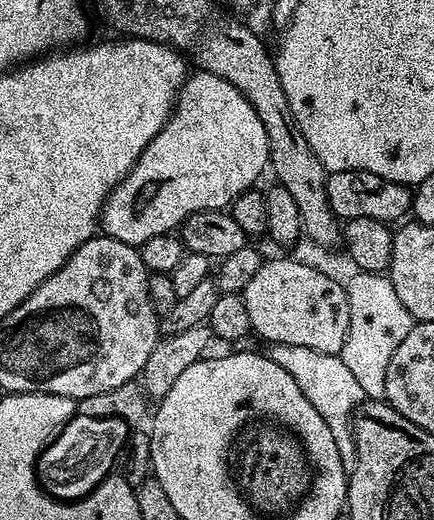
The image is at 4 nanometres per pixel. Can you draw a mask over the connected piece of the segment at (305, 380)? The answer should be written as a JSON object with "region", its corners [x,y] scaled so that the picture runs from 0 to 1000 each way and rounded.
{"region":[[[627,662],[615,681],[643,710],[654,710],[680,725],[680,740],[698,748],[698,763],[717,771],[717,781],[735,792],[735,802],[753,810],[753,825],[763,825],[763,840],[772,848],[772,863],[781,863],[781,879],[797,902],[811,900],[823,887],[823,858],[813,846],[813,792],[843,773],[846,763],[827,733],[790,702],[783,683],[735,679],[726,671],[707,671],[707,663]]]}

